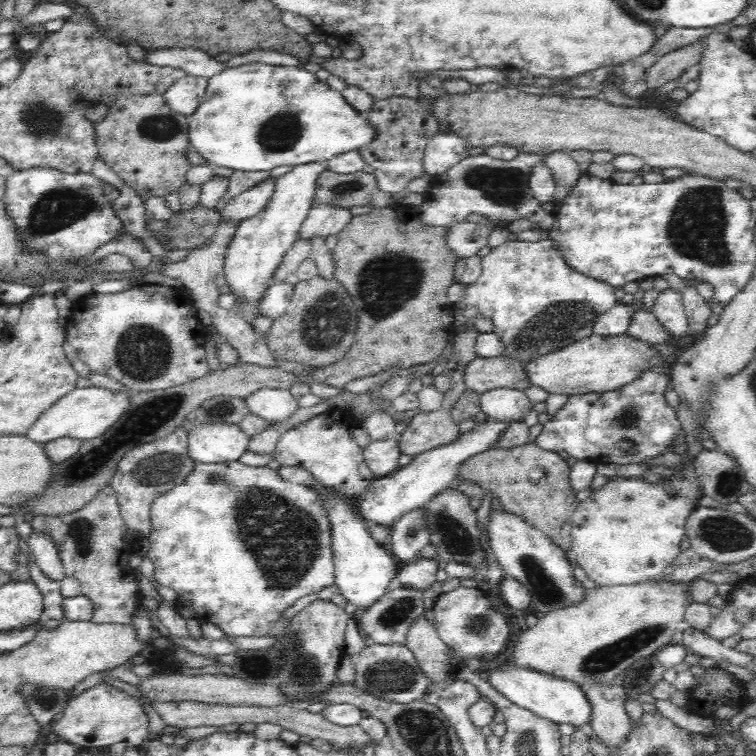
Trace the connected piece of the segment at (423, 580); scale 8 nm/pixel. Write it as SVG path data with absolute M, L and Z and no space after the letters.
M420 558L417 561L408 563L392 578L388 591L401 586L410 586L416 589L426 590L433 581L436 581L438 567L443 565L439 559Z

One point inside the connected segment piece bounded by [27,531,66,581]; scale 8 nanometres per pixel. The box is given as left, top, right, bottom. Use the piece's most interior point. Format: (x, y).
(43, 549)

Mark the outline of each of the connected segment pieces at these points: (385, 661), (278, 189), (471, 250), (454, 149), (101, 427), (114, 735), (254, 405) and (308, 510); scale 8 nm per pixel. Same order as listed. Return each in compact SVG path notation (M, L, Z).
M372 644L365 646L355 659L354 682L356 688L366 691L382 700L390 700L396 704L410 704L420 701L431 682L416 661L414 653L403 644Z
M311 162L292 167L290 172L276 177L273 193L266 206L257 215L243 220L238 226L234 238L228 244L223 267L226 287L237 298L238 306L244 302L254 304L258 315L260 302L264 300L264 294L270 288L270 282L280 262L283 262L284 254L299 238L299 228L314 206L313 196L318 176L326 170L326 162Z
M467 220L460 222L460 224L454 224L454 226L446 226L446 243L450 250L454 252L458 257L467 259L470 256L478 255L480 248L488 244L488 235L498 226L506 226L505 224L500 224L494 222L493 220L488 220L484 225L483 223L473 223Z
M438 133L432 137L425 148L424 154L424 172L430 174L432 178L438 176L440 173L446 172L448 167L454 166L459 160L466 158L469 147L466 142L454 133L445 134Z
M90 386L90 388L73 389L67 396L58 400L48 411L44 412L30 427L26 437L34 442L44 443L62 437L72 437L86 441L102 436L113 424L128 412L131 396L126 392L113 392L104 388Z
M104 682L71 696L63 713L62 718L45 729L43 734L49 740L68 742L77 748L110 747L128 740L128 750L136 750L149 734L148 714L144 713L138 698Z
M262 388L248 396L245 402L250 413L274 424L286 420L300 409L298 400L290 394L289 390L280 388Z
M235 460L218 464L196 463L193 471L172 490L158 496L150 509L151 534L148 536L149 549L147 555L153 562L154 577L159 586L172 588L180 601L192 602L190 609L199 622L213 622L226 636L267 636L268 630L280 619L280 614L292 606L298 598L318 592L326 586L335 584L335 566L332 554L332 527L328 519L328 511L320 501L319 492L307 486L290 483L282 479L278 471L267 466L253 467Z

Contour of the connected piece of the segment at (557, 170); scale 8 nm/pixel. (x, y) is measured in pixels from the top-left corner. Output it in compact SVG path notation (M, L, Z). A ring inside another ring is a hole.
M566 152L546 155L545 165L551 170L556 183L554 201L562 202L581 177L580 165Z

